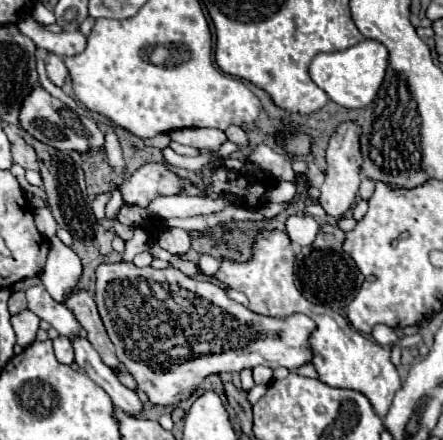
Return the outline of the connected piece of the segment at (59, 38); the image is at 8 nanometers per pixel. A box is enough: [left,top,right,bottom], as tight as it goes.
[19,17,87,57]

